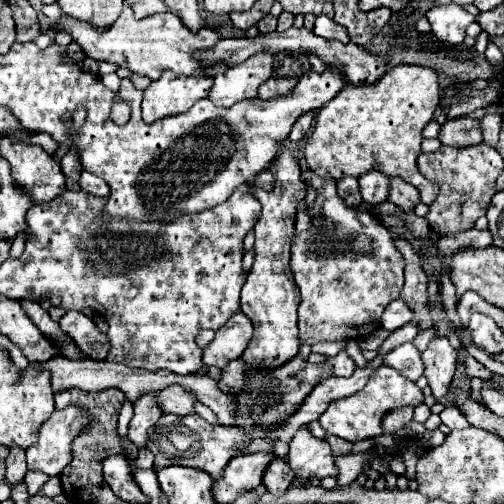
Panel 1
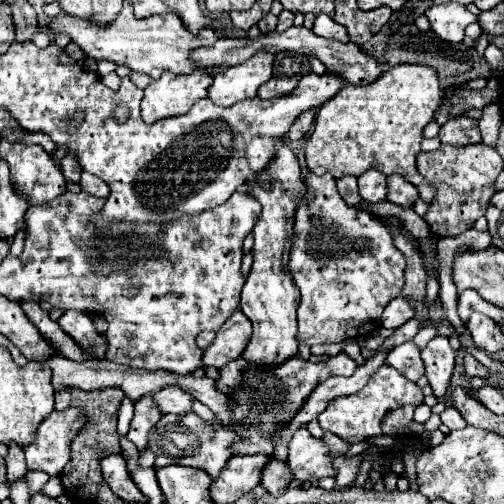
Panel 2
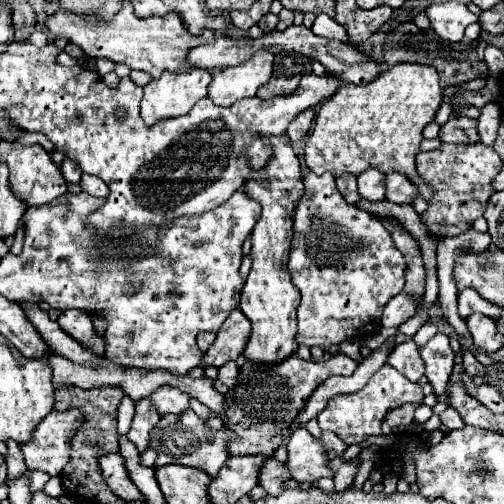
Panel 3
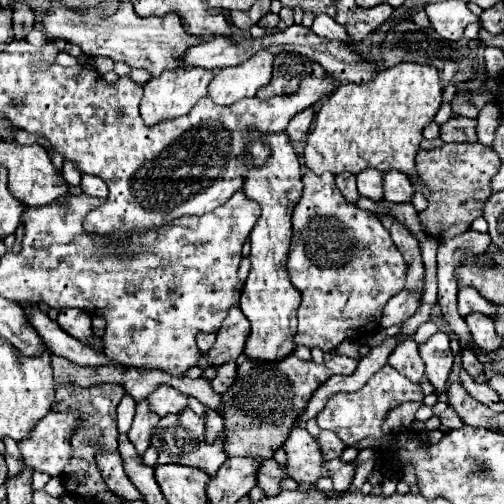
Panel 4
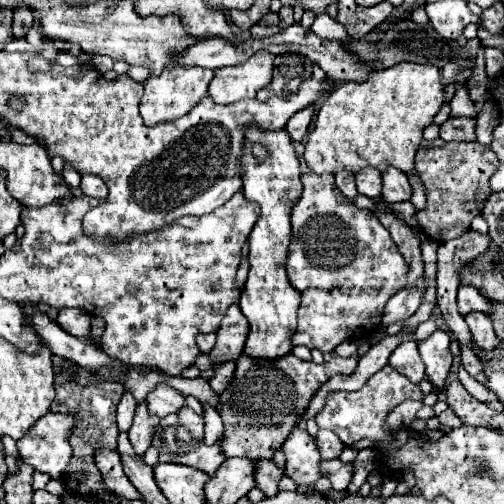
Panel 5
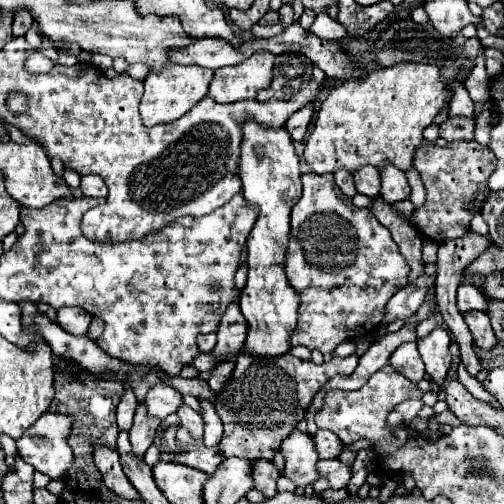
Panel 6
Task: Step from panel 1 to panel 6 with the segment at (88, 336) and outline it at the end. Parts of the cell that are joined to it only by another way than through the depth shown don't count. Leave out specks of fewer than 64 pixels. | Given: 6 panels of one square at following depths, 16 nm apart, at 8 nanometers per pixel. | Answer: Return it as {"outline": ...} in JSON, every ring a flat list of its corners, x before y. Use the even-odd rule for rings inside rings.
{"outline":[[64,306,58,310,58,324,66,332,72,332,78,336,86,334,90,320,92,320,92,316,88,316,82,308,76,308,76,306]]}

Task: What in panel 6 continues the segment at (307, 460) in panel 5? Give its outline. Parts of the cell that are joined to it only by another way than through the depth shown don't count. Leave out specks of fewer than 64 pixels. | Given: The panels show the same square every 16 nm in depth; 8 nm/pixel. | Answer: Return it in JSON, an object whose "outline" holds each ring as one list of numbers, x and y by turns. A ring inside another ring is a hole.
{"outline":[[294,430,288,438,282,440,280,454,284,456,284,476,290,478,296,486,308,486,318,478,316,462,320,460,310,434]]}

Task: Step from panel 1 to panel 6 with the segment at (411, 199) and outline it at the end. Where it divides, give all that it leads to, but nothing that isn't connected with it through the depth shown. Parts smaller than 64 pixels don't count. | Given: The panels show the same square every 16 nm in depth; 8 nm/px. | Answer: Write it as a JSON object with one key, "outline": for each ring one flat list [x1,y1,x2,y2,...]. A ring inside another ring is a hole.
{"outline":[[384,164,384,168,380,170,380,180,382,180,382,196,384,200,392,200,392,202,400,202,406,200,410,196,410,186,406,182,406,176,402,170,398,170,392,164]]}

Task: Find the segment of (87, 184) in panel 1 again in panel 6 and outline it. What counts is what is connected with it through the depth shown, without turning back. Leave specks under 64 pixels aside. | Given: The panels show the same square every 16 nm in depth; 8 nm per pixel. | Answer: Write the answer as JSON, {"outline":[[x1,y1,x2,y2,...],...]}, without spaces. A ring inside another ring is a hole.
{"outline":[[98,175,83,176,80,190,84,196,90,196,90,198,106,198,108,196,108,188,106,188,104,180]]}

